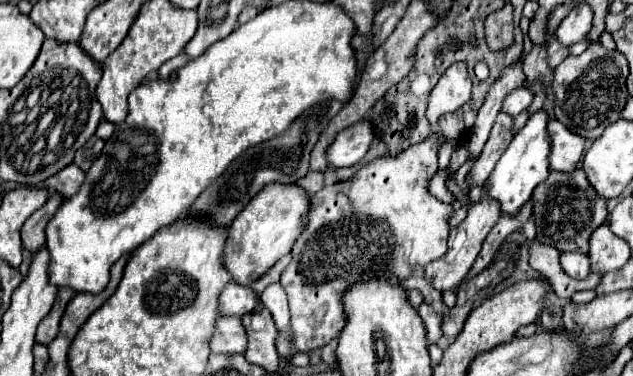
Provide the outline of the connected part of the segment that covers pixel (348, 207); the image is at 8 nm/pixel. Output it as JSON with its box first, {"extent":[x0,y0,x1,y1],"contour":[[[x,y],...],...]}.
{"extent":[281,63,471,351],"contour":[[[453,63],[429,95],[426,117],[431,131],[427,139],[399,155],[385,155],[363,165],[351,179],[323,187],[313,195],[309,223],[293,245],[293,259],[281,273],[281,285],[289,299],[293,351],[313,351],[335,339],[345,323],[343,295],[359,281],[387,277],[391,283],[405,281],[415,267],[441,259],[447,253],[453,205],[429,193],[429,181],[437,173],[439,135],[437,123],[443,113],[455,111],[471,97],[471,79],[465,63]]]}

